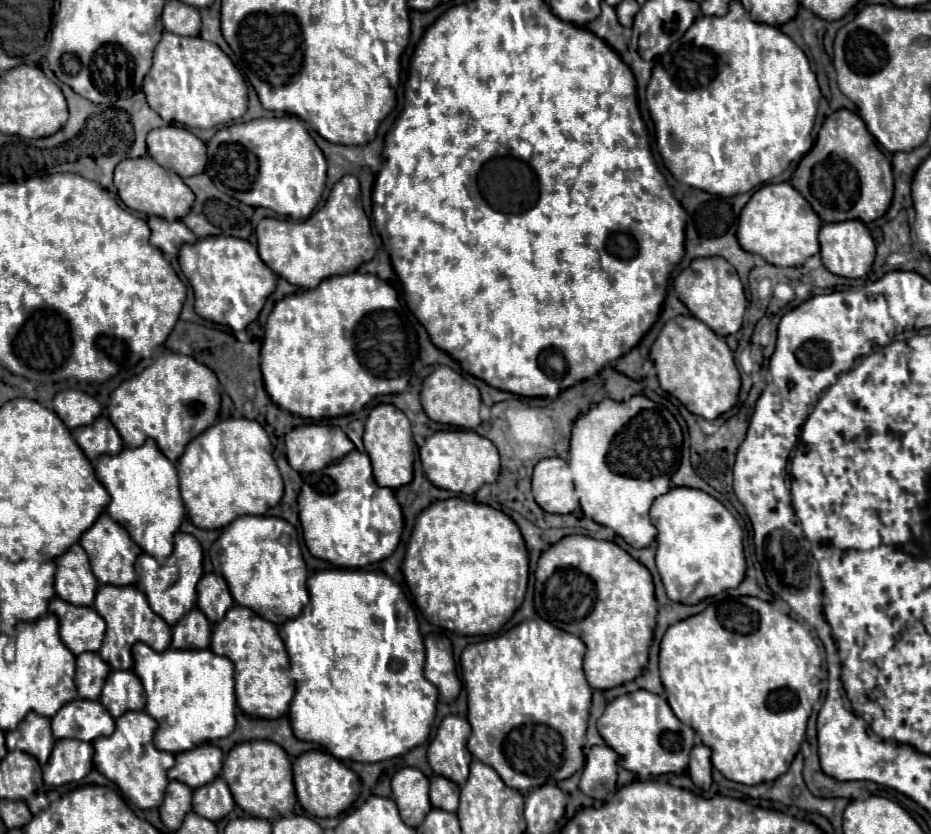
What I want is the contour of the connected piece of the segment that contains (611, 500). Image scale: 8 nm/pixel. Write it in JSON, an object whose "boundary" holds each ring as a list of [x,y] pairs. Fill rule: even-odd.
{"boundary":[[[642,394],[622,402],[606,398],[598,404],[590,404],[588,412],[580,414],[572,426],[568,450],[568,466],[574,474],[574,488],[580,498],[582,512],[594,522],[612,528],[614,536],[622,536],[632,548],[650,546],[656,540],[656,528],[650,522],[648,510],[658,496],[670,490],[672,476],[682,460],[682,440],[682,428],[668,408],[648,400]]]}

